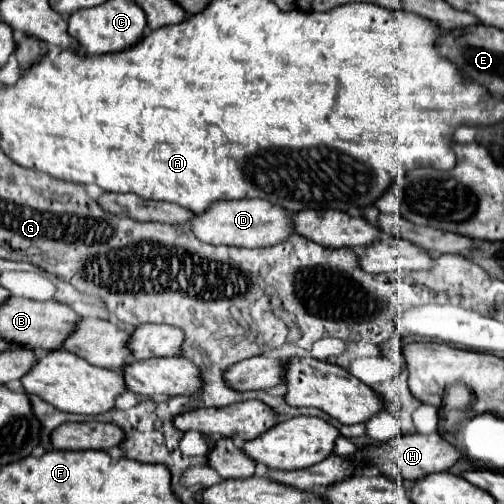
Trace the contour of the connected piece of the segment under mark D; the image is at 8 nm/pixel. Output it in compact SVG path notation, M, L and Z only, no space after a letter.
M215 200L203 214L195 214L189 220L191 232L209 244L225 246L243 246L243 248L261 248L273 246L293 234L291 214L283 208L269 204L267 200Z

